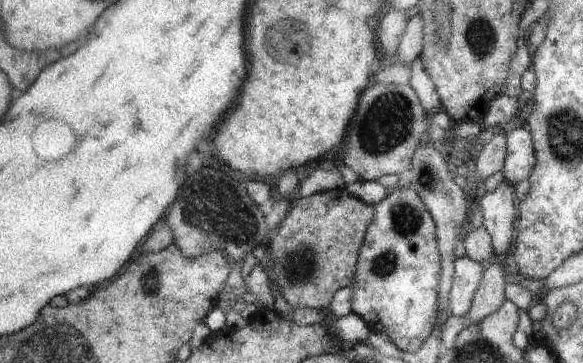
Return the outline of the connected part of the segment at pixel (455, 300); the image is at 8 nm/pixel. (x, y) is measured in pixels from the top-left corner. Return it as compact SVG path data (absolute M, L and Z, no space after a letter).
M459 257L455 261L455 278L449 294L449 306L455 316L467 316L473 308L477 291L484 281L486 264L473 258Z

